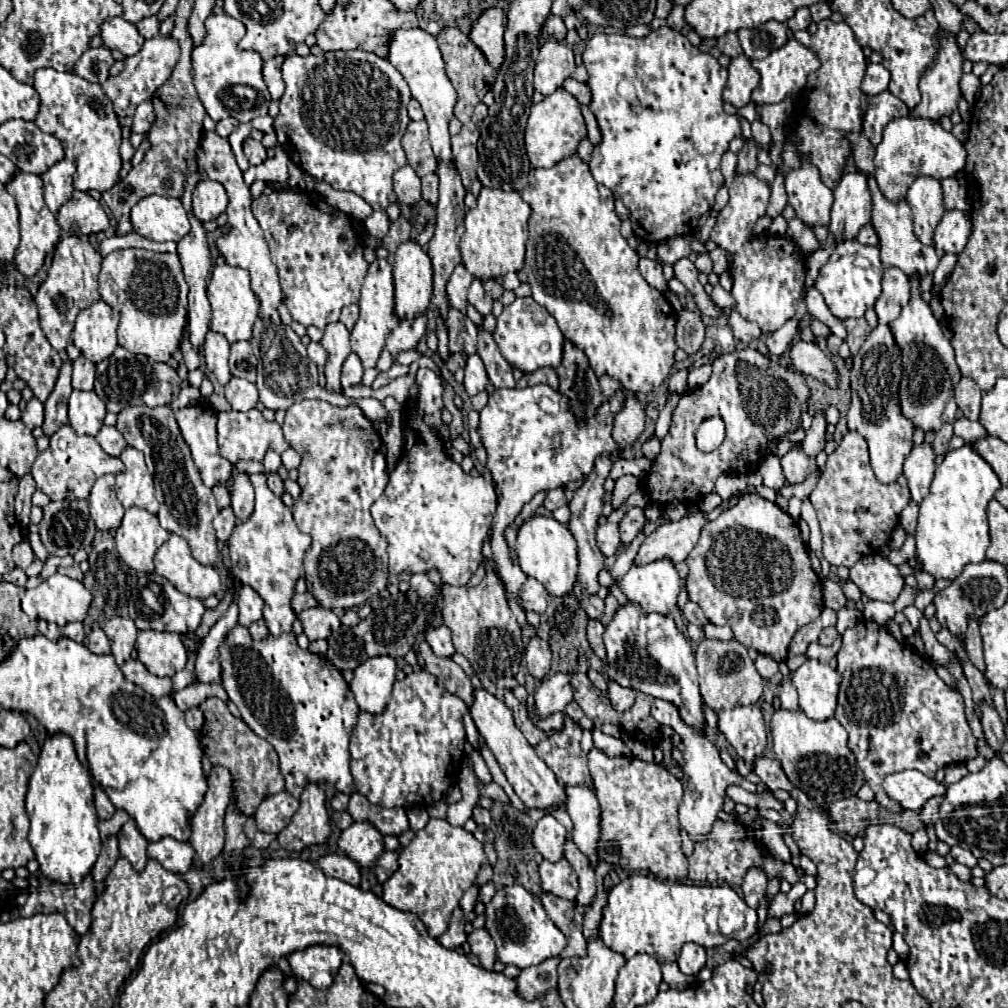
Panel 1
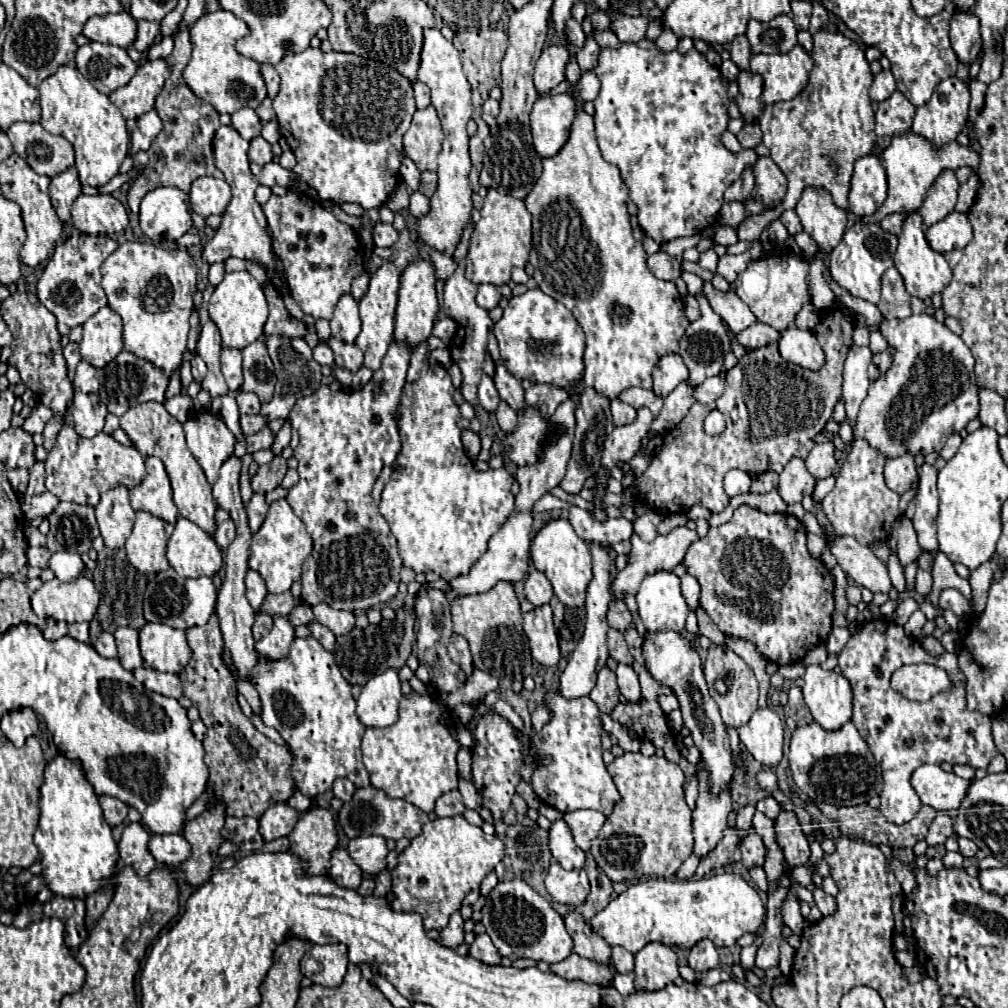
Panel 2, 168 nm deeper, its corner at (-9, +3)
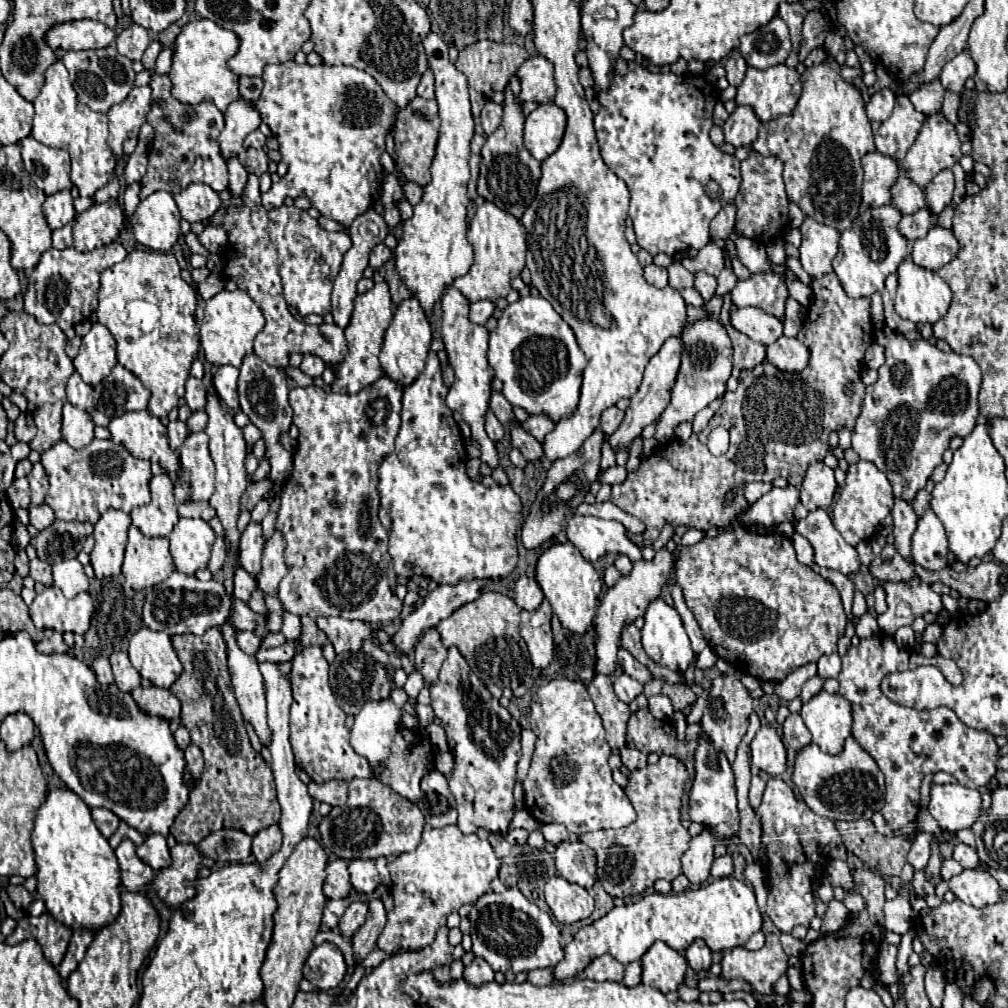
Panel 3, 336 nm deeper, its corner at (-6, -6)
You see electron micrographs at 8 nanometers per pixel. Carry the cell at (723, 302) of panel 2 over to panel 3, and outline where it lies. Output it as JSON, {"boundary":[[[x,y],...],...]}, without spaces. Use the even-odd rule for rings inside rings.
{"boundary":[[[733,308],[731,324],[751,340],[771,344],[783,334],[783,322],[759,308]]]}

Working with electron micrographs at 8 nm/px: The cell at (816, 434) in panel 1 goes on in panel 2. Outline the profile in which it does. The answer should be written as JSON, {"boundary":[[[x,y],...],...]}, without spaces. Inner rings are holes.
{"boundary":[[[828,441],[828,443],[816,443],[810,451],[810,455],[806,457],[806,467],[808,471],[816,477],[816,479],[822,479],[822,477],[828,477],[834,473],[836,469],[836,459],[834,459],[834,443]]]}

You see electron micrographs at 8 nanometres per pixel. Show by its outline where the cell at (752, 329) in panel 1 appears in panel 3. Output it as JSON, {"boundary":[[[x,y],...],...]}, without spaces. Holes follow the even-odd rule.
{"boundary":[[[729,292],[723,297],[720,320],[723,322],[730,339],[733,340],[733,350],[735,350],[733,364],[739,370],[751,370],[751,368],[759,366],[765,360],[765,346],[753,342],[751,338],[747,338],[745,334],[741,334],[731,326],[729,315],[731,307],[732,301]]]}

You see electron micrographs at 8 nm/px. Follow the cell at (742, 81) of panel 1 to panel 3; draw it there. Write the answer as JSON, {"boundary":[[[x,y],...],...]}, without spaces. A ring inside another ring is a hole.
{"boundary":[[[737,106],[723,124],[725,142],[735,148],[741,148],[741,146],[749,148],[757,140],[759,126],[761,122],[757,120],[755,112],[749,106]]]}

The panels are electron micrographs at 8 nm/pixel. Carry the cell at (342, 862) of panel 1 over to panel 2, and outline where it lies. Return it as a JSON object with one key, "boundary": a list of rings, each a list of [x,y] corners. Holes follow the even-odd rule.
{"boundary":[[[334,849],[332,851],[332,859],[330,859],[330,871],[332,879],[336,879],[336,883],[340,883],[342,887],[352,887],[358,889],[360,881],[362,881],[362,869],[352,861],[352,857],[348,855],[346,849]]]}

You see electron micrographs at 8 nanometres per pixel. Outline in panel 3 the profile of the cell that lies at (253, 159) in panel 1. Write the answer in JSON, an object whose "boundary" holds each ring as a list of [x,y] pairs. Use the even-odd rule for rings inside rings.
{"boundary":[[[255,148],[245,150],[245,158],[241,158],[243,168],[255,176],[261,176],[263,172],[267,172],[267,162],[269,162],[269,158],[267,158],[265,150],[255,150]]]}

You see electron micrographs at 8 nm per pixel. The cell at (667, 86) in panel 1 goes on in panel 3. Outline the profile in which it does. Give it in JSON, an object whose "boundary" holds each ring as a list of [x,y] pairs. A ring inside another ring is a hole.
{"boundary":[[[629,62],[629,72],[625,76],[615,76],[609,92],[597,94],[603,110],[595,116],[595,130],[599,134],[601,156],[609,170],[621,178],[631,192],[629,218],[633,220],[633,230],[637,244],[651,256],[663,252],[673,258],[673,254],[687,248],[703,248],[709,238],[709,222],[715,214],[739,192],[741,172],[739,160],[735,156],[721,152],[711,140],[709,130],[713,126],[713,108],[717,104],[715,88],[701,76],[691,74],[653,74],[643,66]],[[715,180],[721,186],[721,200],[711,200],[705,194],[705,184]]]}

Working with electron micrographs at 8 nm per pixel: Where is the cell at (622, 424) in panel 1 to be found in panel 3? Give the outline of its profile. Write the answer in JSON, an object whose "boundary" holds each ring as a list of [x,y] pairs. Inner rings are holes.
{"boundary":[[[617,406],[607,408],[607,410],[601,414],[601,424],[599,424],[599,428],[603,430],[603,434],[605,434],[605,436],[611,436],[611,434],[619,428],[623,416],[625,416],[625,412],[619,410]]]}

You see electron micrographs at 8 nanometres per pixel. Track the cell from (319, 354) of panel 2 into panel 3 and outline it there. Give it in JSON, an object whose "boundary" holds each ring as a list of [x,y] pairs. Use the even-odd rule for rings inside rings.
{"boundary":[[[307,354],[307,356],[303,356],[303,362],[301,362],[299,370],[305,372],[307,376],[315,378],[315,376],[321,376],[321,374],[323,374],[323,370],[325,370],[325,362],[323,362],[321,358],[317,358],[317,356]]]}

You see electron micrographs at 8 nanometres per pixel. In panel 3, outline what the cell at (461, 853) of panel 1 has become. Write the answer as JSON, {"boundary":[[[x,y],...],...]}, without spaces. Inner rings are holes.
{"boundary":[[[457,826],[425,830],[421,844],[413,852],[403,852],[391,864],[387,864],[391,872],[391,896],[395,900],[395,908],[387,912],[387,924],[377,940],[377,948],[387,954],[395,954],[399,950],[423,950],[429,946],[435,940],[437,928],[445,924],[445,918],[451,912],[459,910],[463,904],[475,902],[479,896],[491,890],[491,880],[497,876],[497,870],[489,870],[489,866],[501,868],[501,862],[491,844],[487,840],[479,840],[477,834],[465,836]]]}

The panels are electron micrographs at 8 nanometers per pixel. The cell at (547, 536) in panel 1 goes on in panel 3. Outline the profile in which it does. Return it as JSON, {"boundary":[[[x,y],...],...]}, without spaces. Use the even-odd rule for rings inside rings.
{"boundary":[[[553,544],[539,556],[537,582],[553,612],[567,630],[571,630],[573,634],[585,634],[591,628],[603,584],[591,562],[587,562],[573,544]]]}

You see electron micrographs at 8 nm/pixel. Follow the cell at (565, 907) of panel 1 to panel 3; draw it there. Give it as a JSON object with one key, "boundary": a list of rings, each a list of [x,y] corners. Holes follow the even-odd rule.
{"boundary":[[[605,954],[599,956],[597,960],[593,960],[583,972],[579,972],[573,980],[582,980],[587,978],[595,980],[595,982],[607,982],[607,980],[615,980],[621,982],[625,976],[625,966],[621,962],[617,962],[613,956]]]}

